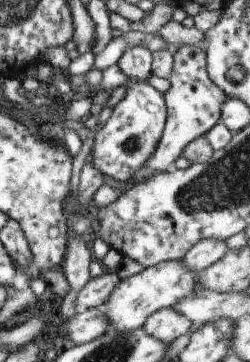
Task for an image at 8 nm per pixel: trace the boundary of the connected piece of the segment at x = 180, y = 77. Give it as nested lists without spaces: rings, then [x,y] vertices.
[[[182,45],[178,47],[173,52],[173,73],[169,75],[169,89],[164,93],[165,103],[166,103],[166,124],[162,133],[162,137],[153,153],[153,157],[150,157],[149,161],[139,167],[137,175],[133,175],[129,181],[125,183],[131,183],[134,180],[136,183],[139,181],[145,181],[157,173],[166,172],[169,169],[173,168],[175,161],[182,156],[183,150],[191,141],[201,137],[203,134],[206,134],[210,129],[215,127],[215,124],[220,120],[221,117],[221,105],[225,103],[226,93],[223,93],[209,77],[207,73],[207,54],[202,50],[201,46],[194,45]]]

